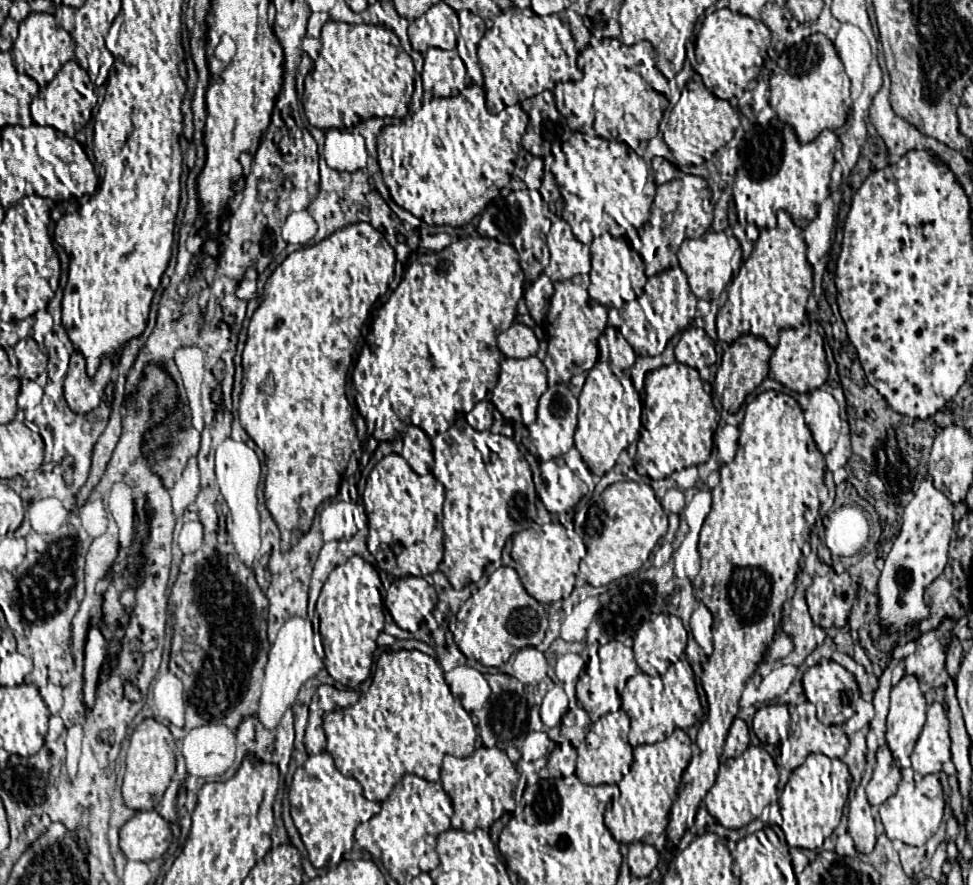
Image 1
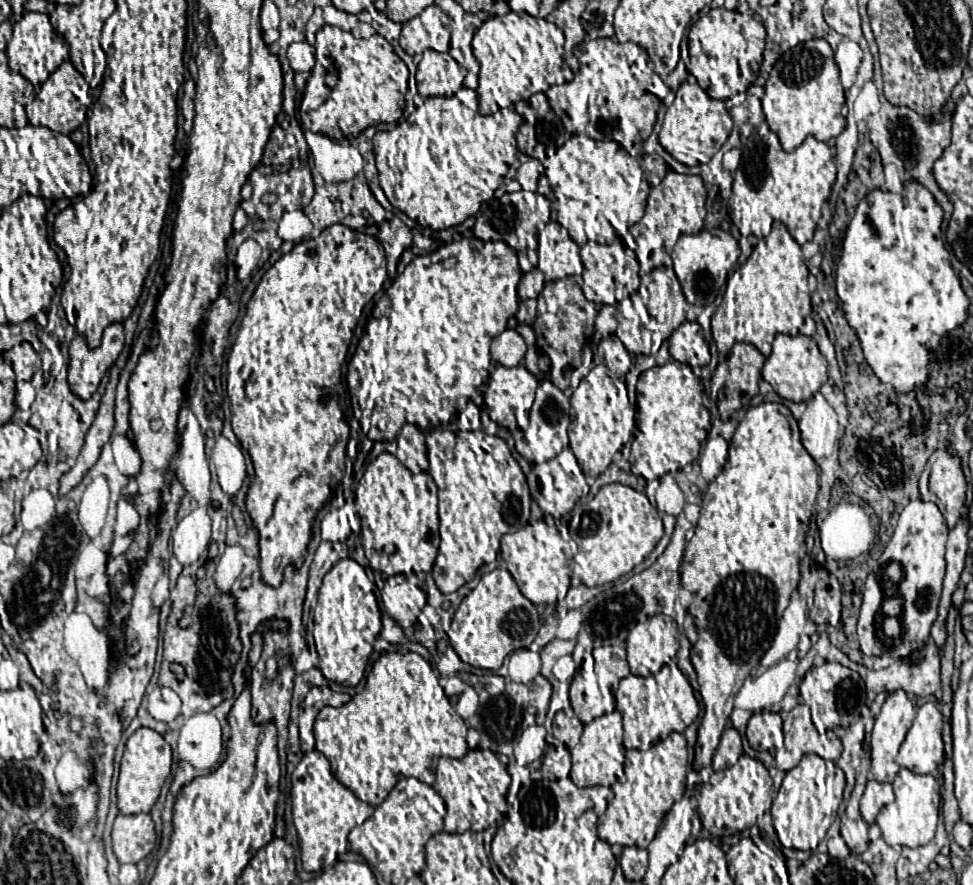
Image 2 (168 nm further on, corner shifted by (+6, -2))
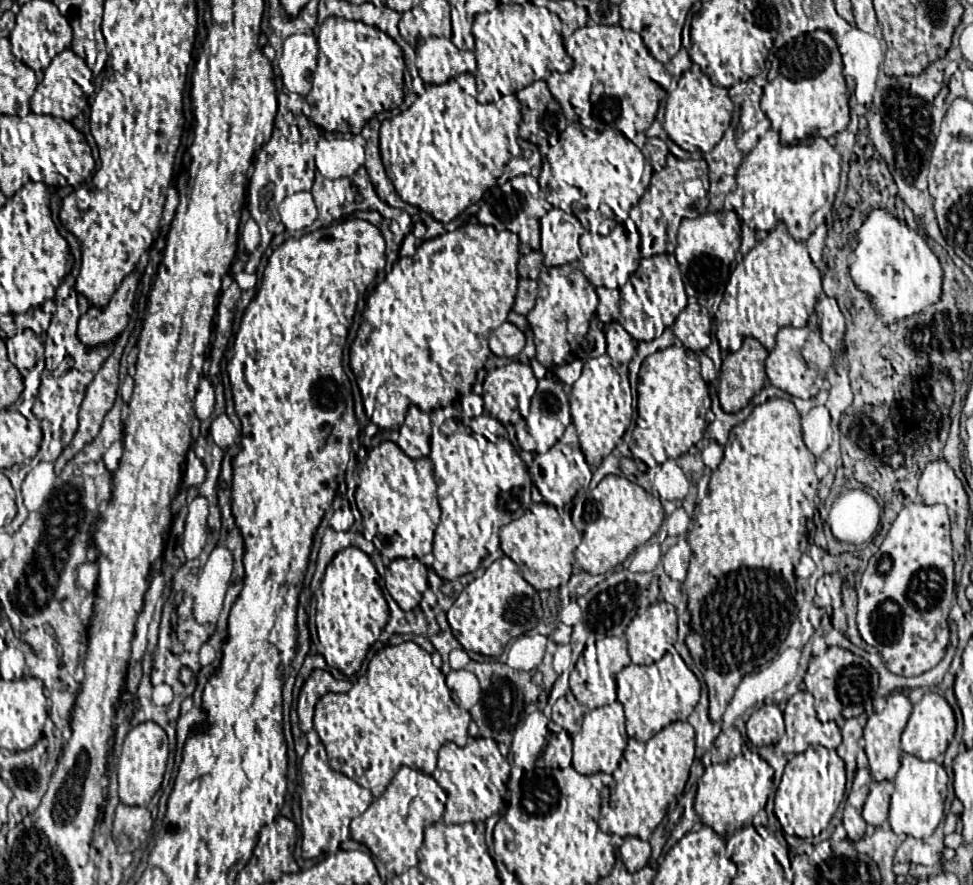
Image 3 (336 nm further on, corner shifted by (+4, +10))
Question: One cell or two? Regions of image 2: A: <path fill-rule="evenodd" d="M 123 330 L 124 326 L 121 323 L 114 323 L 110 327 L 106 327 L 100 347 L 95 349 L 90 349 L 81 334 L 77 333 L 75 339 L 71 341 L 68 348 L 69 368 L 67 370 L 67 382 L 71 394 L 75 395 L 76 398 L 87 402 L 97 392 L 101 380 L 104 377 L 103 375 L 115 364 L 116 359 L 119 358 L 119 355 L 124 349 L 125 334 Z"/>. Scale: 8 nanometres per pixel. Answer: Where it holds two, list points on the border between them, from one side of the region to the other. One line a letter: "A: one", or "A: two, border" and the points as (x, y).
A: one

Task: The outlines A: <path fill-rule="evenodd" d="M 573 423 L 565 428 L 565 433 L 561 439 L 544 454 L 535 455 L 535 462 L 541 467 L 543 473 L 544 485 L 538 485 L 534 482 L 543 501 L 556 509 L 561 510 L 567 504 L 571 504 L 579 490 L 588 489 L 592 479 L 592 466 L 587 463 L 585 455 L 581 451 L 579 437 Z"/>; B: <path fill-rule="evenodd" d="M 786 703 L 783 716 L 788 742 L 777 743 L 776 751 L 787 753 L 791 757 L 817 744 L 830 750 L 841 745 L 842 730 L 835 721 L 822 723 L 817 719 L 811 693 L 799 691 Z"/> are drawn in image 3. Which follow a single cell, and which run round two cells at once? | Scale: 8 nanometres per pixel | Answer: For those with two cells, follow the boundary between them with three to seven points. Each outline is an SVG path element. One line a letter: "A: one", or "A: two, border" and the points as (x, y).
A: one
B: one

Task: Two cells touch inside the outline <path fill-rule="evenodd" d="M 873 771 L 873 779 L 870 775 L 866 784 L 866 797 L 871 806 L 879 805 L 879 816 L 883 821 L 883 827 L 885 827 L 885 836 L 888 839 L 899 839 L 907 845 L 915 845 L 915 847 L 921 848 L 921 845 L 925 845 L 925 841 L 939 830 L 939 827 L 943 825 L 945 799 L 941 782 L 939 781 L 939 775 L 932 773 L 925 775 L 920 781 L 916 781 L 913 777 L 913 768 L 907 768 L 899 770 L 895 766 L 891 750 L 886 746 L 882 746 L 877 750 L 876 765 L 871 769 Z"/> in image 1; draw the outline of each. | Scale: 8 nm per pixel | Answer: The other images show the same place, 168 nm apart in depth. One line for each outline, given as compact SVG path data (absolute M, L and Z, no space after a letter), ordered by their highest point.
M882 746L877 750L876 765L871 769L873 779L870 775L866 784L866 797L871 806L882 805L893 794L897 794L899 782L901 782L901 770L895 766L891 750Z
M913 768L901 770L901 782L899 782L897 794L889 797L879 807L879 816L885 827L885 836L888 839L899 839L907 845L915 845L921 848L925 841L939 830L943 825L945 799L939 775L932 773L925 775L920 781L913 777Z

